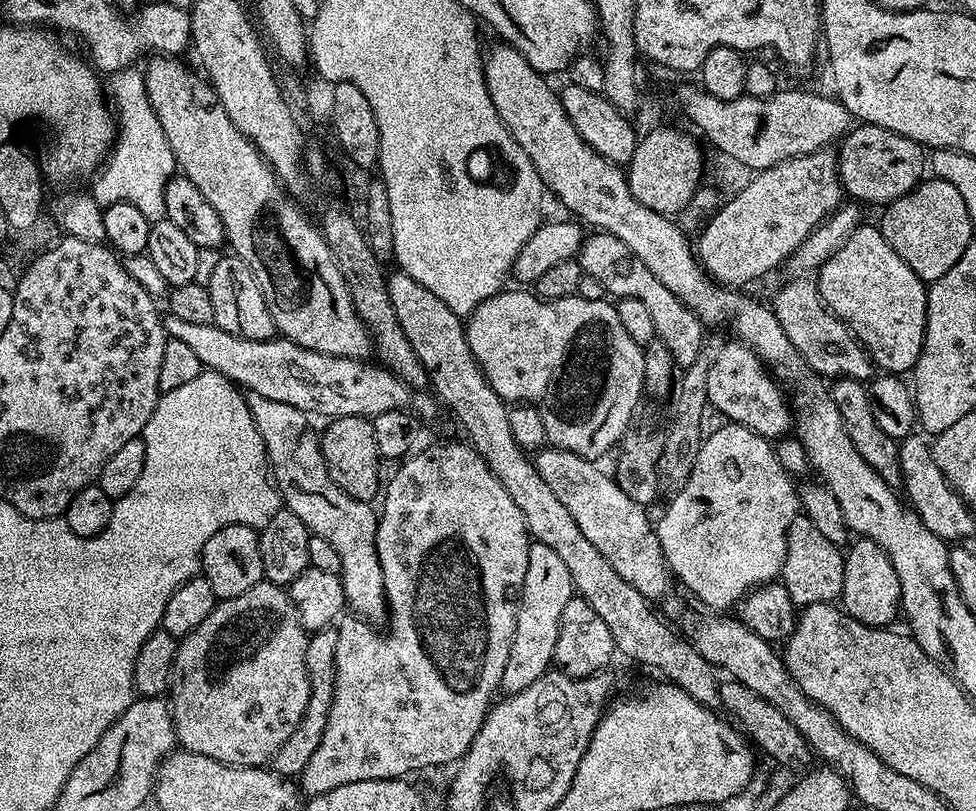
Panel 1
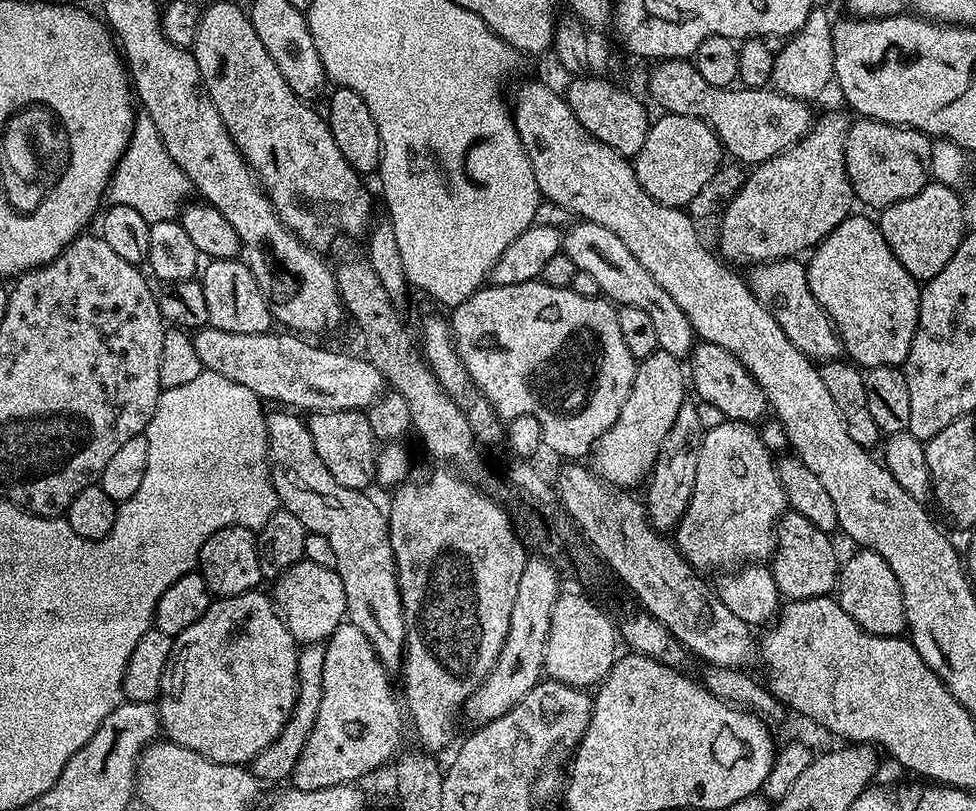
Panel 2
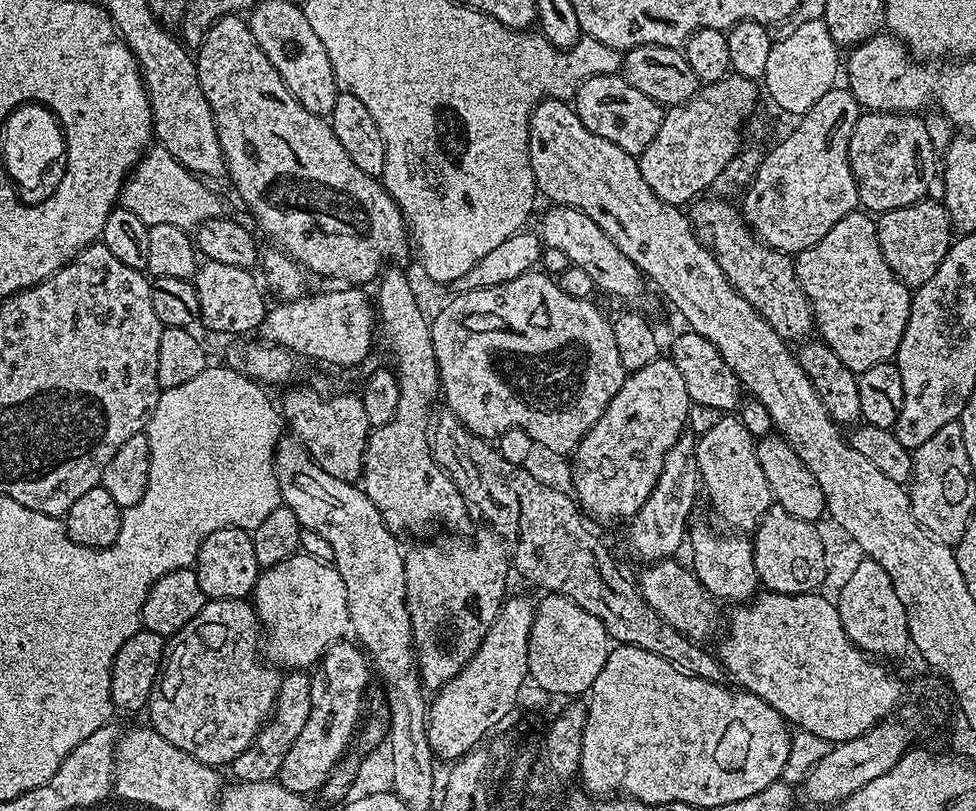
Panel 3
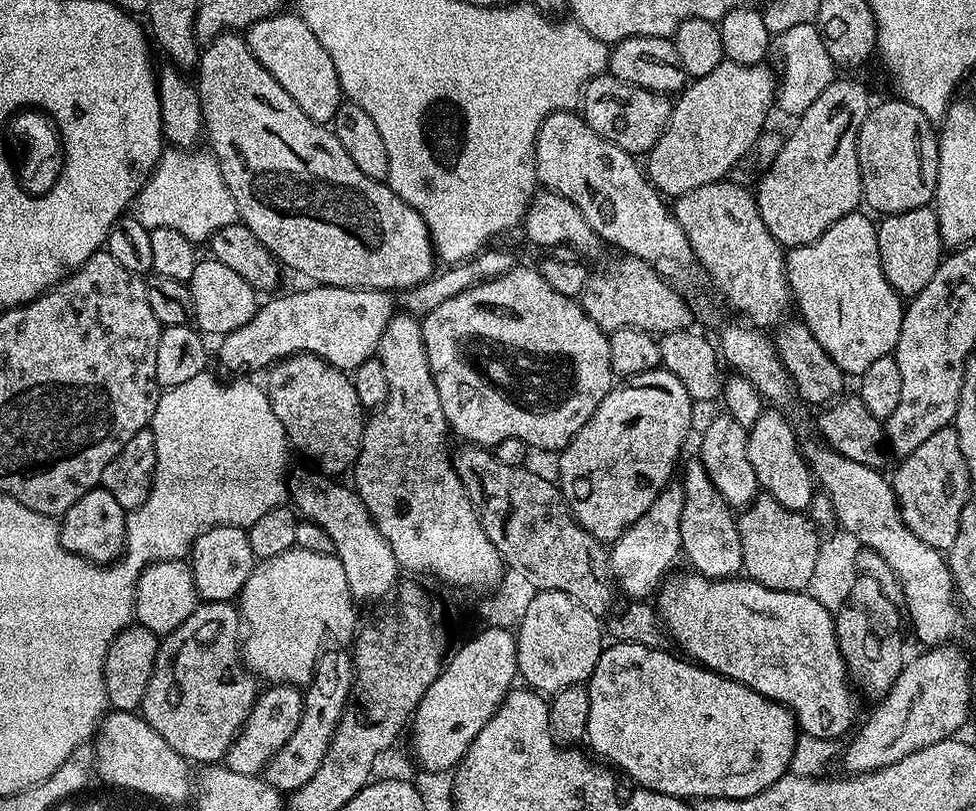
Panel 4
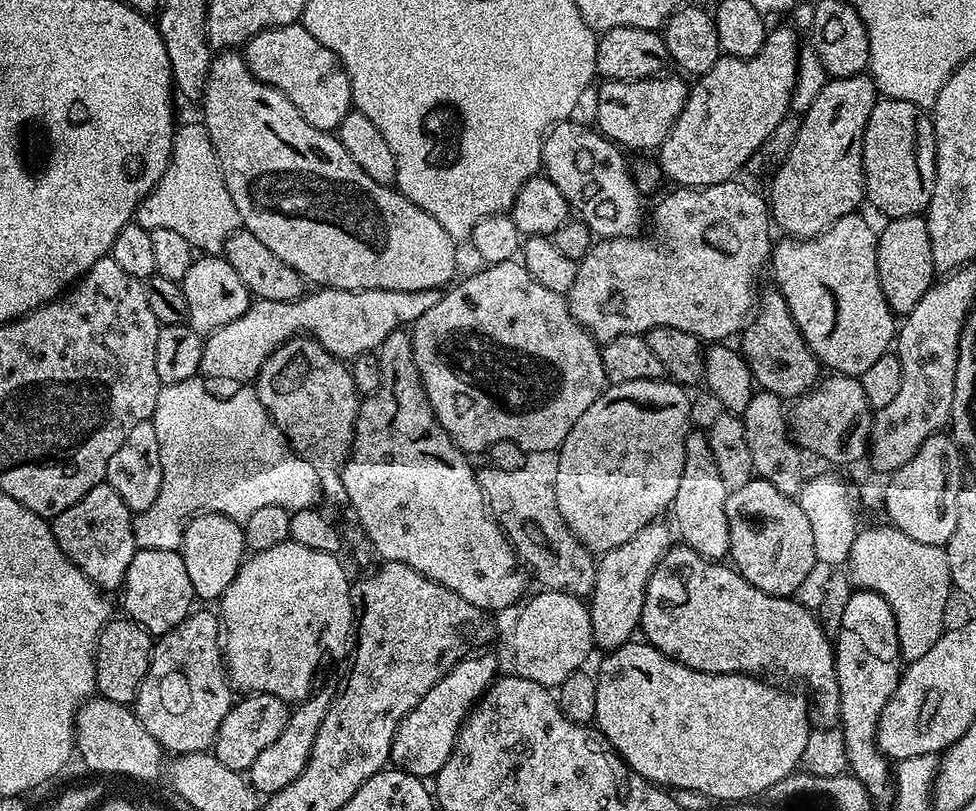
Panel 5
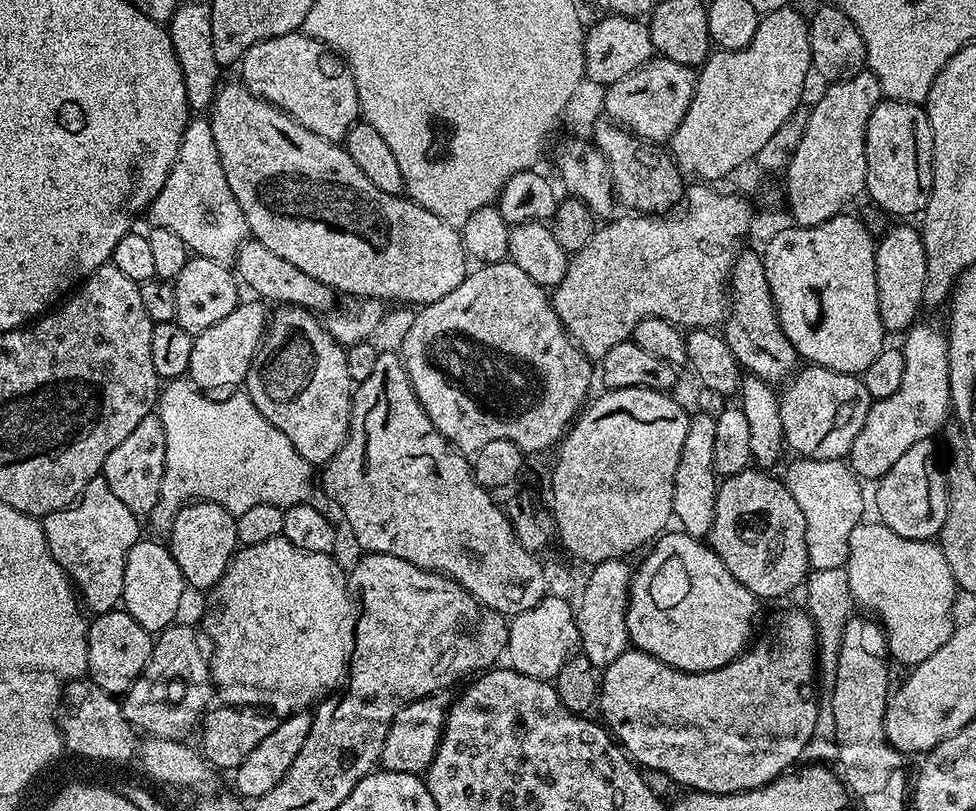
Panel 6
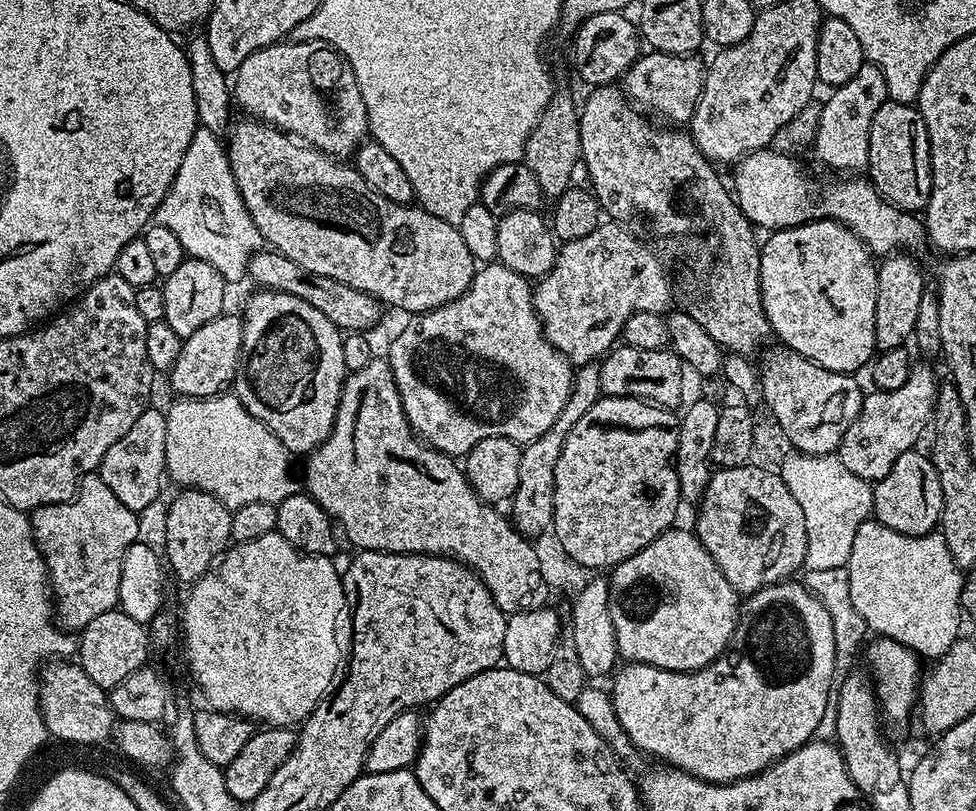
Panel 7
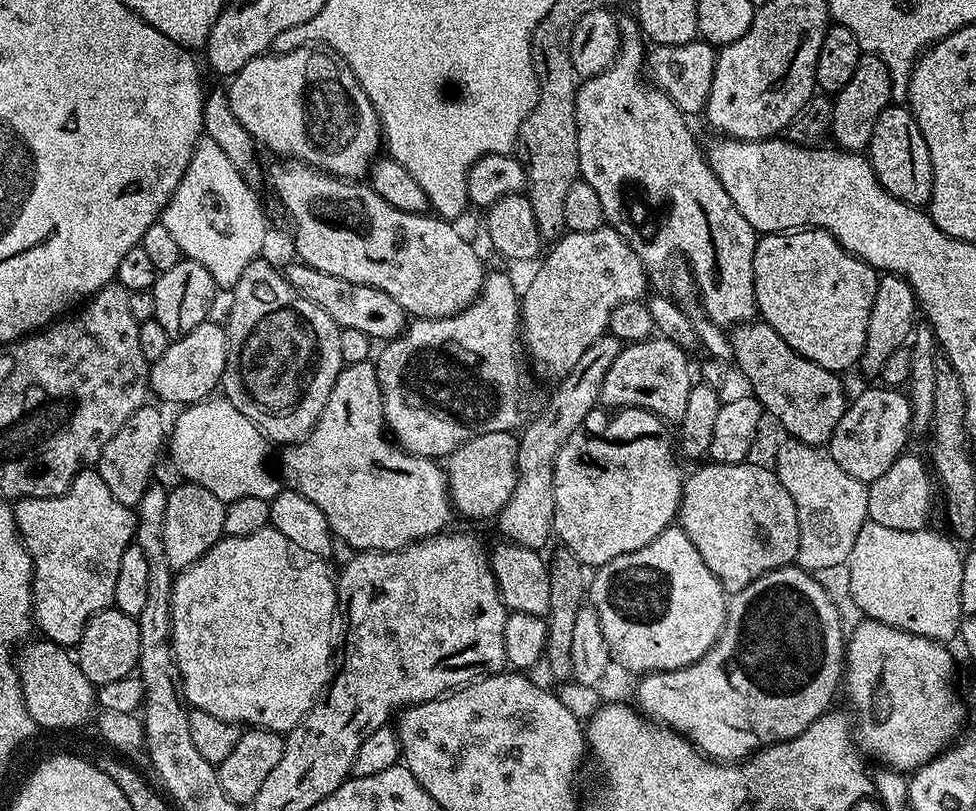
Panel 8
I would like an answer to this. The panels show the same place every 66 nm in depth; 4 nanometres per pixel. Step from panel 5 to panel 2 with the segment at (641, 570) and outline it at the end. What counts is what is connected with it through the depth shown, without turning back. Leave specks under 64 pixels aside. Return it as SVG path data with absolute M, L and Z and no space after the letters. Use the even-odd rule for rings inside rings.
M685 402L678 410L678 418L674 420L670 434L666 434L666 442L662 442L658 450L652 474L646 481L646 511L649 523L660 534L671 533L688 512L688 503L694 494L694 474L698 474L698 454L705 431L702 421L698 419L696 404Z

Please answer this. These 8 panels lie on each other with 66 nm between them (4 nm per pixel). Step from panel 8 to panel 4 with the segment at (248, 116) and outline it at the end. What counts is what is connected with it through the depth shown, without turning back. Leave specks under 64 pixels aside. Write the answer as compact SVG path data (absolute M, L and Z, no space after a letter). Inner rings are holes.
M287 10L270 18L254 22L246 30L246 39L254 58L274 74L274 78L302 106L302 110L314 122L327 125L334 118L342 103L342 93L338 82L338 70L334 70L334 58L326 54L322 42L314 38L310 26L298 14L292 16Z

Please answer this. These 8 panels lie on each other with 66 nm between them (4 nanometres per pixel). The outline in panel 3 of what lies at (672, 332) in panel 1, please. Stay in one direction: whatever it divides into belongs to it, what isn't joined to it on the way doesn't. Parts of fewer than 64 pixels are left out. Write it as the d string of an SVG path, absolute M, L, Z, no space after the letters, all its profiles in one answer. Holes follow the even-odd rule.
M553 205L543 216L538 234L541 243L547 247L564 251L573 267L590 275L593 285L612 296L624 300L636 300L644 292L646 280L633 262L615 246L613 239L592 218L581 211L564 205Z

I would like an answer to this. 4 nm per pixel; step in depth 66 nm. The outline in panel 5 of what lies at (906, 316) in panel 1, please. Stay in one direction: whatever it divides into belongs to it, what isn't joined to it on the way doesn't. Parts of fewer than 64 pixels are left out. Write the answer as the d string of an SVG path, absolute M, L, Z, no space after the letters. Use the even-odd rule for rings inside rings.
M860 214L851 216L843 216L838 218L838 222L831 224L825 232L819 232L817 236L807 238L780 238L775 241L770 257L770 276L774 281L775 287L782 294L782 298L786 302L786 306L790 310L790 314L794 318L794 322L798 326L798 330L802 334L802 338L806 342L806 346L810 346L810 350L820 359L821 365L825 369L831 370L833 373L841 376L860 377L863 372L870 370L870 366L874 362L878 362L878 358L889 355L890 349L893 347L896 333L898 331L897 313L890 310L890 306L886 302L886 298L882 294L882 286L878 282L878 258L876 257L876 237L877 229L871 228L866 221L860 217Z

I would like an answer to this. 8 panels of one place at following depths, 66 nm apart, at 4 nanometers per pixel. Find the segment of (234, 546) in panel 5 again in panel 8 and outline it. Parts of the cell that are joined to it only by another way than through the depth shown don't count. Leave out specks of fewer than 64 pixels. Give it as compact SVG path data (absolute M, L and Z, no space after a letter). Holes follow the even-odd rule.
M180 482L168 493L166 518L162 522L162 546L166 550L166 562L174 570L188 568L208 548L213 548L224 536L225 501L219 500L214 493L201 484Z

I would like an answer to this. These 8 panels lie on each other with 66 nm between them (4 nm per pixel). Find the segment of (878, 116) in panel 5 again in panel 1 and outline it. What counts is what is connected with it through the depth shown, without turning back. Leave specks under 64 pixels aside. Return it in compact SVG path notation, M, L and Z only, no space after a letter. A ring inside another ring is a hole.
M860 122L839 141L836 152L836 171L840 177L841 189L847 195L849 192L853 196L849 196L853 201L865 200L868 204L887 206L893 200L902 198L906 193L911 192L917 184L921 183L925 175L923 172L926 172L926 149L924 145L910 138L902 138L902 134L894 134L894 130L886 130L882 126Z

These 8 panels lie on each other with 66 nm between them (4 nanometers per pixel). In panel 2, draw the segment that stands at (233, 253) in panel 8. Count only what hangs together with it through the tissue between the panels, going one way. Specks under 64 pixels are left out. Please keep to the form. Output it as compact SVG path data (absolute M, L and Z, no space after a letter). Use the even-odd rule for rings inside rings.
M137 115L128 149L124 151L124 157L118 162L112 176L112 183L108 185L107 199L112 204L131 206L138 210L138 214L142 214L142 218L146 218L148 224L153 225L177 219L189 199L188 192L192 191L192 184L186 174L180 169L178 162L170 158L158 134L158 126L154 126L149 116Z

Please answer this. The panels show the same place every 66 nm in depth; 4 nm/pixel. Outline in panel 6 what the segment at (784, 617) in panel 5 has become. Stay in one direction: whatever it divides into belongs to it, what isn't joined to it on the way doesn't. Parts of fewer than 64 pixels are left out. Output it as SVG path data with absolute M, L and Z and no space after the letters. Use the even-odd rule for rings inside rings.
M682 530L672 531L665 531L647 549L647 552L649 551L648 557L640 565L635 565L632 573L632 583L628 585L628 639L633 649L650 654L654 658L661 660L662 663L669 664L671 668L677 668L683 672L709 672L710 670L718 670L736 659L741 652L749 647L750 641L753 639L752 623L756 620L758 598L750 590L746 590L746 586L742 586L742 582L738 582L738 578L734 578L734 574L730 574L730 570L726 570L722 558L718 558L716 551L707 543L701 542L695 536L687 536Z

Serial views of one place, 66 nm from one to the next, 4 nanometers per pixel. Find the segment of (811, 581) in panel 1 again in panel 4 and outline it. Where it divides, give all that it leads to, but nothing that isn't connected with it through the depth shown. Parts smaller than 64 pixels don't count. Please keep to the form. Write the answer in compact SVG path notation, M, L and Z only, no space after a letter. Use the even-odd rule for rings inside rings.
M760 494L739 513L736 525L747 579L774 590L803 592L807 589L817 565L822 536L816 533L817 525L805 513L786 510L773 496Z

